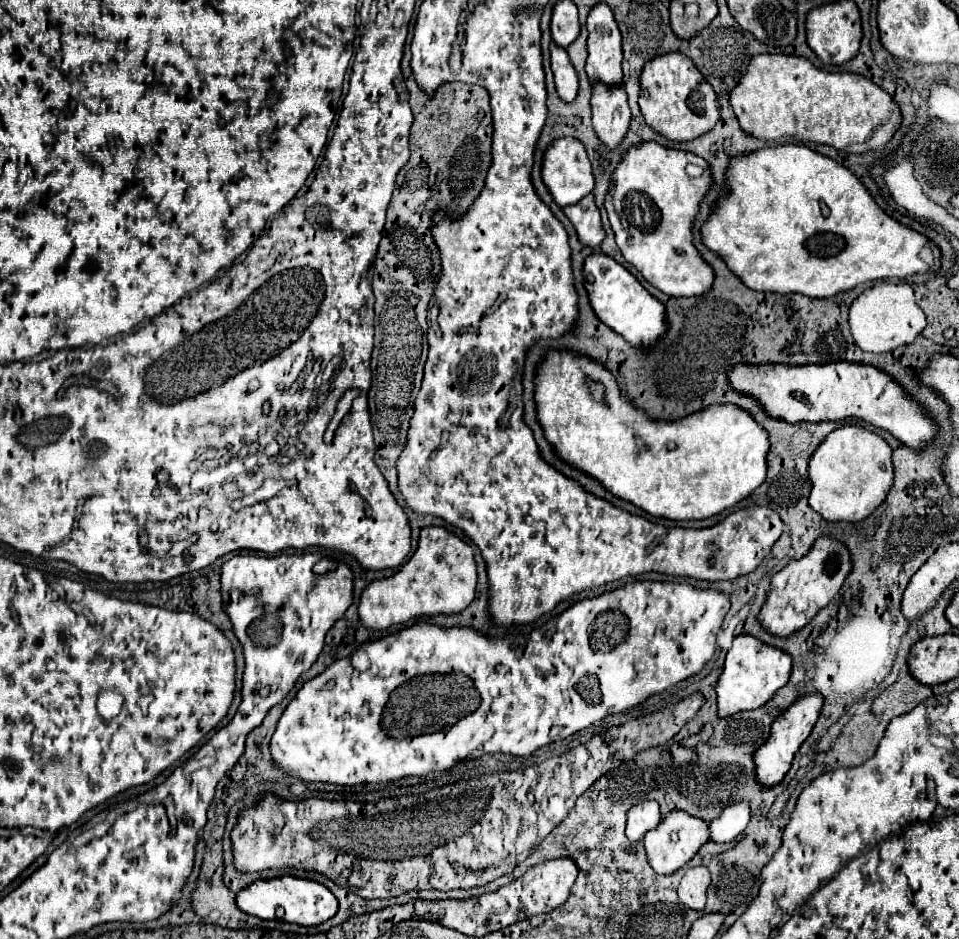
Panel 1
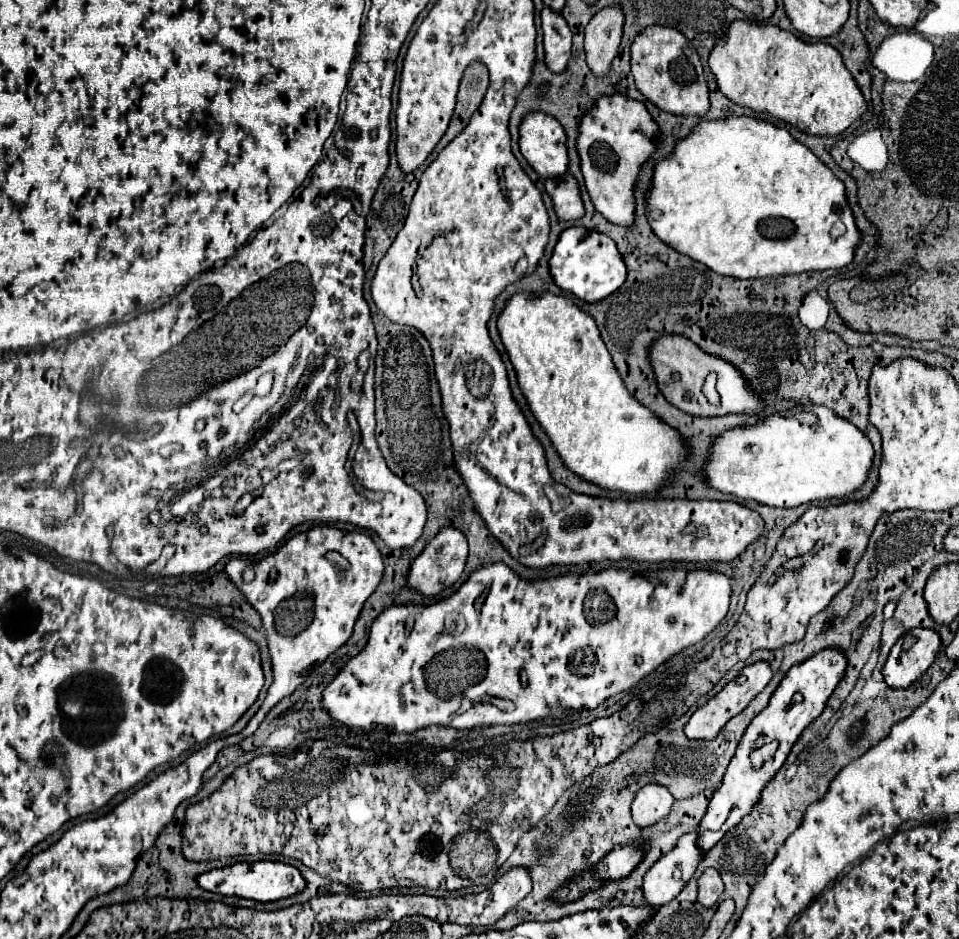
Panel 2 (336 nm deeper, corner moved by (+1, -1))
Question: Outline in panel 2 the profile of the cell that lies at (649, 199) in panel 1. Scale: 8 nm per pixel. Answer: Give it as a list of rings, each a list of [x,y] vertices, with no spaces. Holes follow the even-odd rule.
[[[624,95],[602,97],[580,123],[578,153],[582,175],[596,211],[610,223],[634,227],[634,187],[644,163],[656,151],[656,121],[640,101]]]

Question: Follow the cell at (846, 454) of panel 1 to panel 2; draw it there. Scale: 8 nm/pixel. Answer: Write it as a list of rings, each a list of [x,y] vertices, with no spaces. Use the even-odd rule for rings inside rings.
[[[802,405],[786,409],[778,415],[772,415],[764,421],[758,421],[750,427],[732,429],[722,435],[712,449],[712,459],[706,465],[704,473],[712,487],[730,493],[740,499],[754,499],[762,505],[792,509],[798,505],[808,505],[812,501],[828,501],[838,497],[848,497],[868,481],[872,469],[874,447],[870,439],[850,421],[834,415],[826,407]]]

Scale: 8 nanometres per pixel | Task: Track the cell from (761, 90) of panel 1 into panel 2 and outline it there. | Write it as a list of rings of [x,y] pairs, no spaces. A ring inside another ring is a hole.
[[[746,21],[730,25],[726,39],[718,43],[718,47],[714,47],[714,53],[710,53],[708,63],[720,91],[730,101],[754,113],[768,113],[774,119],[786,121],[798,131],[808,135],[830,135],[830,137],[840,135],[854,121],[858,121],[868,109],[868,103],[864,101],[858,83],[854,81],[852,73],[846,69],[842,61],[842,55],[834,47],[826,43],[808,45],[776,25],[758,25]]]

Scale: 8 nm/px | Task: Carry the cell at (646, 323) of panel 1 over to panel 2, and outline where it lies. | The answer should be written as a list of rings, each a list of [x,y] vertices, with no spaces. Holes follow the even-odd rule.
[[[570,227],[570,229],[562,231],[562,235],[554,247],[552,259],[550,259],[550,271],[552,271],[556,285],[562,291],[572,293],[586,303],[604,301],[614,291],[618,291],[618,287],[624,285],[626,275],[628,275],[624,259],[620,255],[620,251],[616,249],[616,245],[606,235],[588,231],[588,229],[580,229],[580,227]]]

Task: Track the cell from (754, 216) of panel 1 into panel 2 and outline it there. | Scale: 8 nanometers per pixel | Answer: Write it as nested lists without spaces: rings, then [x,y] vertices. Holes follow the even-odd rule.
[[[730,117],[730,119],[722,119],[722,121],[702,121],[694,129],[694,135],[688,135],[688,139],[684,139],[682,143],[676,145],[674,153],[668,159],[664,159],[656,165],[654,185],[648,195],[646,213],[648,213],[650,227],[664,243],[670,243],[670,247],[688,255],[690,259],[704,263],[708,269],[716,271],[718,275],[726,275],[726,277],[734,277],[734,279],[764,279],[764,277],[780,277],[780,275],[798,275],[798,273],[806,273],[806,271],[844,269],[854,261],[856,247],[862,245],[862,235],[856,227],[852,209],[848,205],[844,183],[806,145],[792,139],[792,135],[786,129],[774,127],[772,123],[766,123],[766,121],[756,121],[752,117]],[[836,221],[842,221],[846,225],[846,233],[840,237],[830,235],[832,225]]]

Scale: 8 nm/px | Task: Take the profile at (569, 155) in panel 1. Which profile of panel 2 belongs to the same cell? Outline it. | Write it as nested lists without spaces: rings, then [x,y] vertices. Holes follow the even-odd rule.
[[[538,111],[538,115],[526,115],[526,123],[520,127],[520,151],[542,179],[558,179],[568,173],[566,131],[554,117],[546,113]]]

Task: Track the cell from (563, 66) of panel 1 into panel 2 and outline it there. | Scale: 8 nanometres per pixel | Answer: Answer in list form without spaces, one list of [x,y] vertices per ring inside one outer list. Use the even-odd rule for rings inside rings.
[[[548,7],[542,9],[542,31],[544,31],[544,49],[546,49],[546,65],[552,73],[566,71],[570,61],[570,47],[572,35],[568,23],[562,15],[550,11]]]

